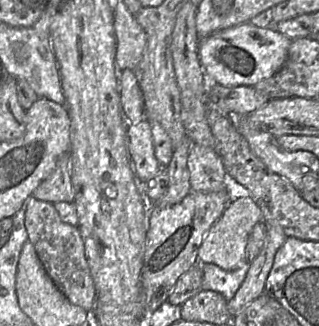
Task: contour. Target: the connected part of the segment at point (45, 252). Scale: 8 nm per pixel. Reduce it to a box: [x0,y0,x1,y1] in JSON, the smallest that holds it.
[25,195,96,310]

